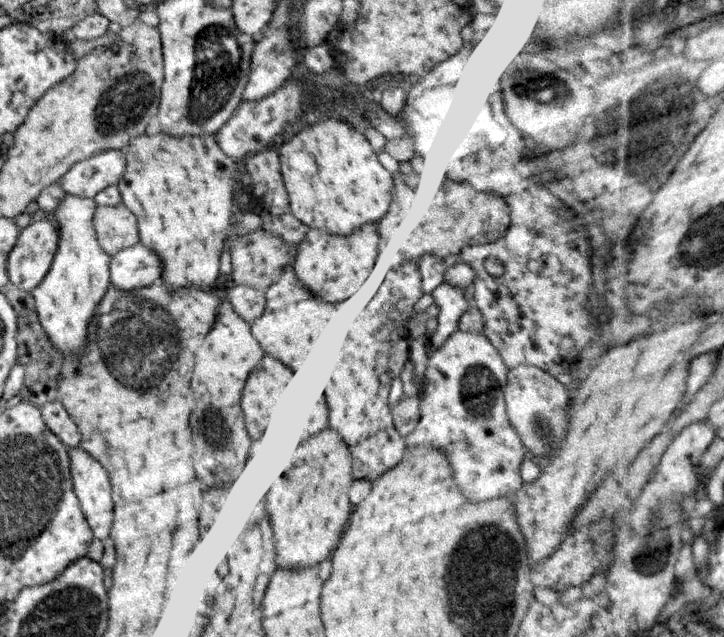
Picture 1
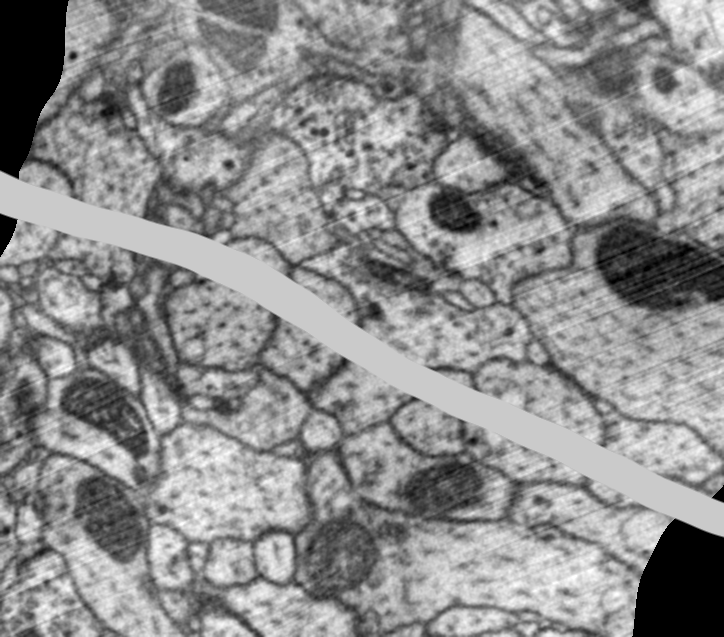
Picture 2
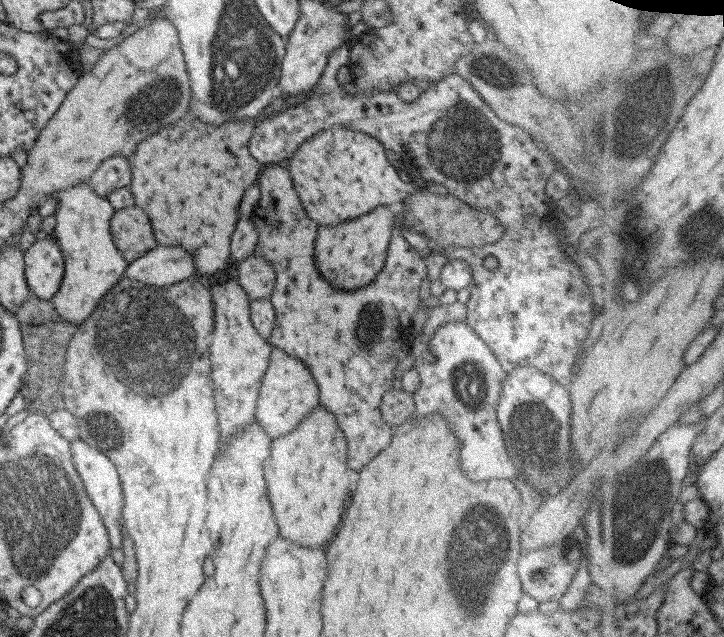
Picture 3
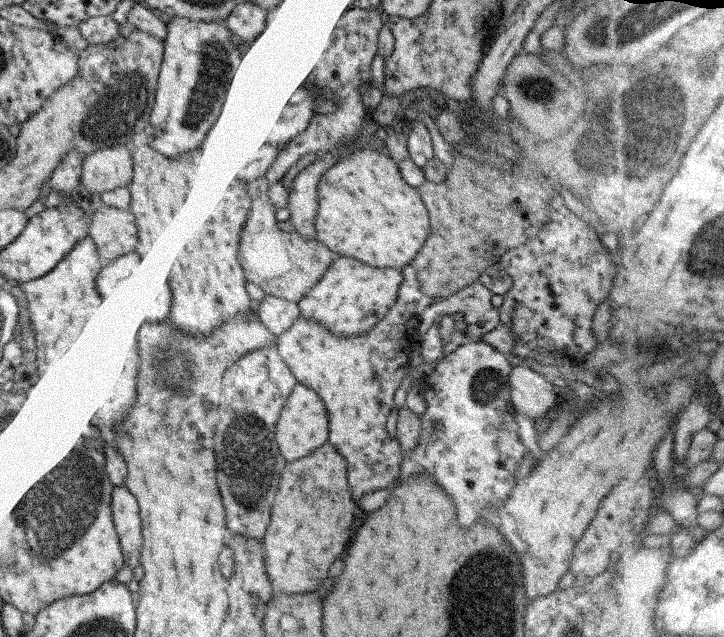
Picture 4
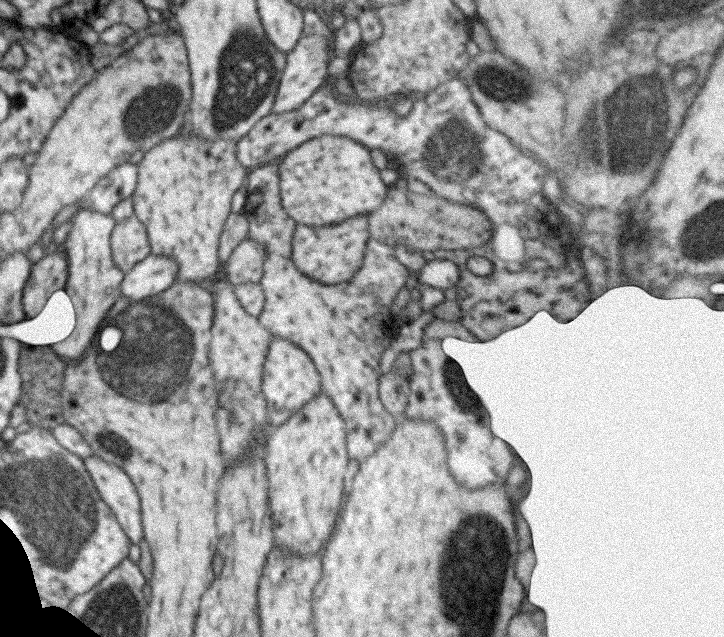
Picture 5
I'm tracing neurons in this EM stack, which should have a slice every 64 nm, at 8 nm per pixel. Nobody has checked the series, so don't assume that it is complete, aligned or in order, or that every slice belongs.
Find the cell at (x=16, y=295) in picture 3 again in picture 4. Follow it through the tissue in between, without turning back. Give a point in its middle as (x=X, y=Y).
(x=0, y=230)

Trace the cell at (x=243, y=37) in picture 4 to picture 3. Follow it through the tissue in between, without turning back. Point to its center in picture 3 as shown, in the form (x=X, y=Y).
(x=280, y=8)

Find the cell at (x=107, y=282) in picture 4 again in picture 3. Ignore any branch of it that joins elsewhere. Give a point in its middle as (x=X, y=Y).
(x=164, y=266)

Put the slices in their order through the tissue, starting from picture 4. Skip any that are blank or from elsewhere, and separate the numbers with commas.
4, 2, 1, 5, 3

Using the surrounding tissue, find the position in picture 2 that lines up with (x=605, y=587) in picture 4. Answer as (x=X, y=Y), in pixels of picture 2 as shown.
(x=674, y=138)

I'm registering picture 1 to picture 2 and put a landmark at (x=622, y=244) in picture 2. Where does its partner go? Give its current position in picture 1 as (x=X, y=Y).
(x=498, y=555)

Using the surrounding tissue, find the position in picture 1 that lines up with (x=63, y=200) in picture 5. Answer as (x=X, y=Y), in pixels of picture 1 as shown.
(x=42, y=180)

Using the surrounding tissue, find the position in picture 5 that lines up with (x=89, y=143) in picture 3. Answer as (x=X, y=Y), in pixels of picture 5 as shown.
(x=95, y=150)

